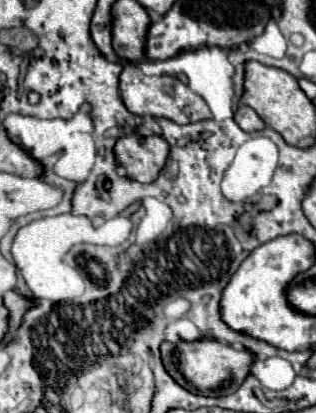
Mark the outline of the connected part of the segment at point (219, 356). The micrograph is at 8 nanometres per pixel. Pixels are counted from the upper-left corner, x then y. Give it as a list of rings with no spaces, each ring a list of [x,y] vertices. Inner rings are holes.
[[[202,339],[192,343],[164,341],[160,351],[162,351],[162,361],[166,371],[172,375],[172,379],[178,385],[182,385],[192,393],[200,393],[208,397],[222,397],[222,395],[234,393],[250,375],[250,369],[256,361],[254,353],[250,353],[248,349],[234,349],[232,345],[220,343],[216,339]]]

